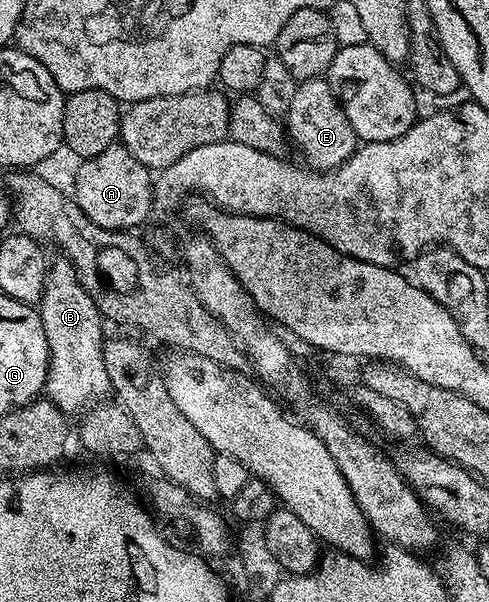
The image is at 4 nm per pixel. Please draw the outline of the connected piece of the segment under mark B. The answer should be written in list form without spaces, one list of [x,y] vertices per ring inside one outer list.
[[[64,256],[58,259],[54,266],[52,263],[45,271],[43,296],[39,303],[41,323],[43,332],[47,336],[49,349],[49,380],[45,383],[44,393],[48,401],[54,402],[66,416],[77,416],[90,404],[104,399],[110,393],[107,368],[103,364],[103,348],[107,341],[107,334],[101,331],[103,315],[99,309],[98,299],[85,291],[85,285],[82,284],[81,277],[77,275],[72,262]]]

